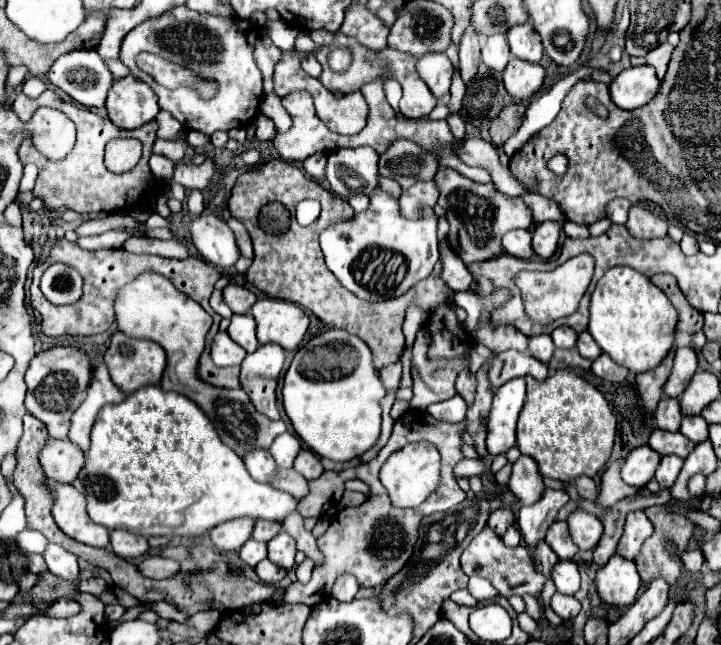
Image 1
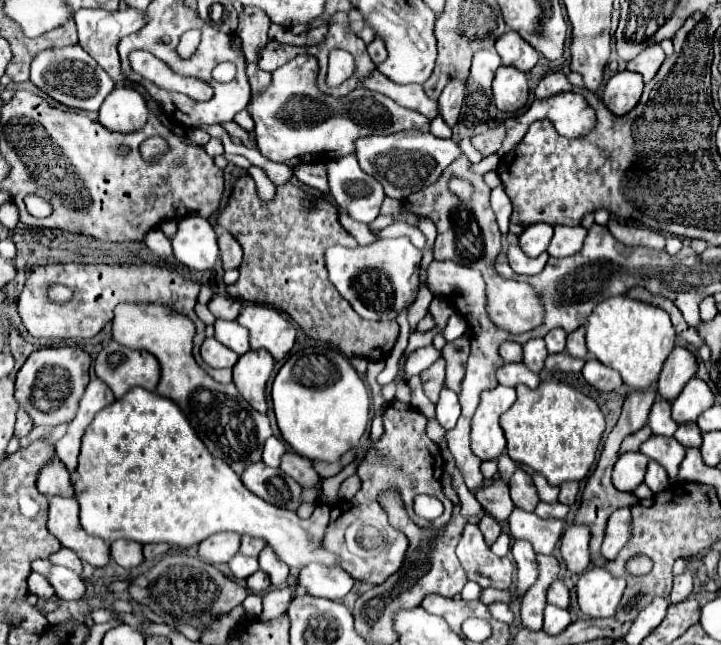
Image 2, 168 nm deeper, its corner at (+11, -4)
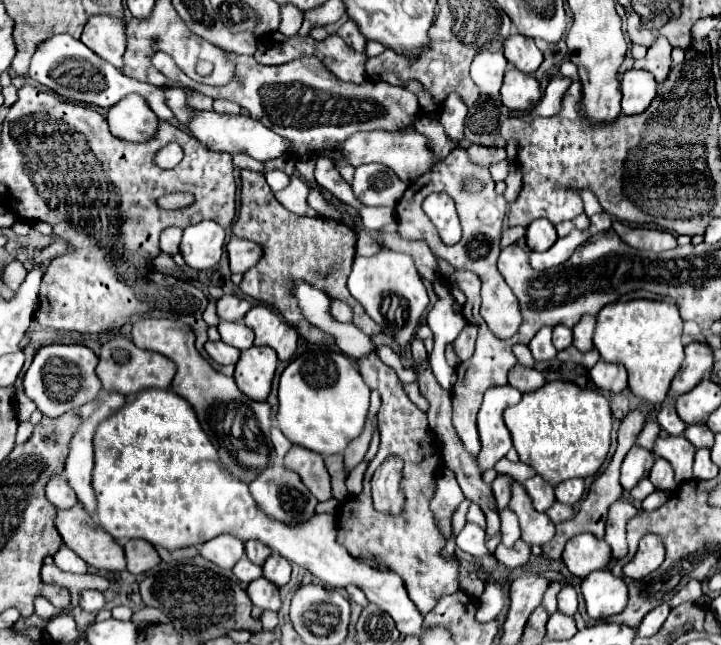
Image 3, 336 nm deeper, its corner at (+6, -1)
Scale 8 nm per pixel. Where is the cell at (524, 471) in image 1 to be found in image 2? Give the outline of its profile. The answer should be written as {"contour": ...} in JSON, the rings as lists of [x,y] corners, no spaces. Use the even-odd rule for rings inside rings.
{"contour":[[[516,468],[516,472],[512,474],[512,478],[508,482],[508,488],[510,488],[510,496],[512,496],[512,502],[516,508],[526,510],[526,512],[534,512],[540,498],[538,498],[532,478],[522,468]]]}

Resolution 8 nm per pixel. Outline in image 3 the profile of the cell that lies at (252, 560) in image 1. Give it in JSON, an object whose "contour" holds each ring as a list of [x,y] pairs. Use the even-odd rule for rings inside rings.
{"contour":[[[243,555],[243,557],[239,559],[239,563],[233,567],[233,573],[235,573],[235,577],[237,577],[239,581],[243,581],[243,583],[251,583],[251,581],[259,579],[263,571],[261,571],[259,565],[251,563],[251,561]]]}

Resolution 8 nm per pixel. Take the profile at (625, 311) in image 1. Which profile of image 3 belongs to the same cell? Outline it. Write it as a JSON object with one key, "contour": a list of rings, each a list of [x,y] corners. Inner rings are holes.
{"contour":[[[635,299],[627,303],[605,305],[597,313],[597,327],[593,335],[595,349],[607,363],[623,365],[629,373],[631,393],[647,405],[665,401],[669,385],[683,363],[683,319],[671,301]]]}

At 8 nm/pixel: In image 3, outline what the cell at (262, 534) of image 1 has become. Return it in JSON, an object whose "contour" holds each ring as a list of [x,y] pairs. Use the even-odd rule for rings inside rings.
{"contour":[[[247,541],[245,543],[245,555],[249,557],[249,561],[253,561],[255,565],[263,565],[265,559],[271,555],[271,549],[267,545],[263,545],[261,541]]]}

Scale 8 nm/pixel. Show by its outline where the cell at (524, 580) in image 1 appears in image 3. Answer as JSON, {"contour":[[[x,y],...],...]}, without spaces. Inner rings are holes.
{"contour":[[[465,523],[465,527],[459,531],[455,541],[463,553],[469,553],[473,557],[489,555],[487,547],[485,547],[485,531],[473,523]]]}

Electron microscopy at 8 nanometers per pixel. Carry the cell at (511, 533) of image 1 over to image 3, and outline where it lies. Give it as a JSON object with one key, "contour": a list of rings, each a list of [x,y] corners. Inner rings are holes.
{"contour":[[[517,541],[515,547],[507,549],[505,545],[499,545],[497,551],[495,551],[495,557],[499,563],[503,563],[505,567],[509,569],[517,569],[517,567],[523,567],[527,565],[529,557],[531,557],[531,551],[529,551],[529,545],[525,541]]]}

